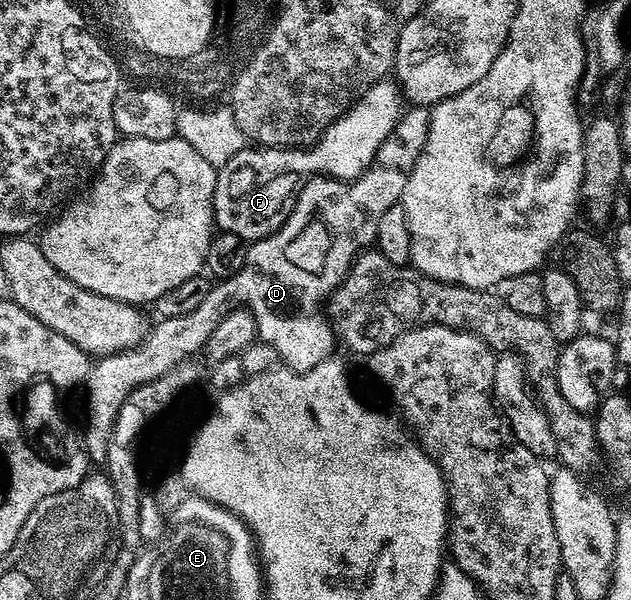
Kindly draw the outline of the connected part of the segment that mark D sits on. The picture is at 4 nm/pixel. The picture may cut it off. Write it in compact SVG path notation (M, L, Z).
M422 105L411 106L411 111L401 116L398 121L398 126L395 127L394 132L380 145L380 149L374 154L374 160L370 162L370 166L362 172L361 175L349 180L343 181L341 179L335 179L333 177L315 177L307 179L306 183L302 187L302 190L298 192L298 197L294 201L294 207L290 211L290 215L282 223L280 230L274 232L273 235L264 237L263 239L253 240L247 246L246 249L246 264L244 269L240 269L240 273L236 273L230 279L221 280L217 285L211 286L208 297L204 297L204 302L200 304L196 309L192 309L192 313L184 313L180 317L172 317L171 319L159 318L158 324L149 328L148 334L137 347L134 347L130 351L115 351L113 355L102 355L101 358L93 364L90 373L90 382L88 384L88 395L90 391L90 428L84 432L84 438L86 440L86 451L89 453L91 460L95 464L102 465L106 462L106 454L108 453L111 431L114 430L114 424L117 421L118 414L121 411L121 407L127 401L130 393L144 385L145 383L156 381L157 378L168 373L170 370L176 369L178 365L184 362L186 359L197 356L199 352L205 348L206 344L210 342L212 337L212 329L216 329L220 316L227 310L228 305L245 305L252 313L252 317L256 321L256 329L258 330L257 338L261 342L272 345L278 350L281 362L285 364L287 368L297 369L301 372L311 371L318 363L323 363L324 360L331 358L335 354L334 343L336 344L336 332L327 316L324 314L324 304L327 302L328 296L335 291L342 283L342 280L346 278L346 274L350 271L350 267L354 264L355 259L367 250L378 238L378 226L380 225L380 217L384 217L384 213L388 213L388 209L395 206L401 200L404 189L406 188L406 181L409 176L410 170L413 169L414 163L418 159L418 155L422 152L422 146L426 143L426 133L430 128L430 116L427 108Z

